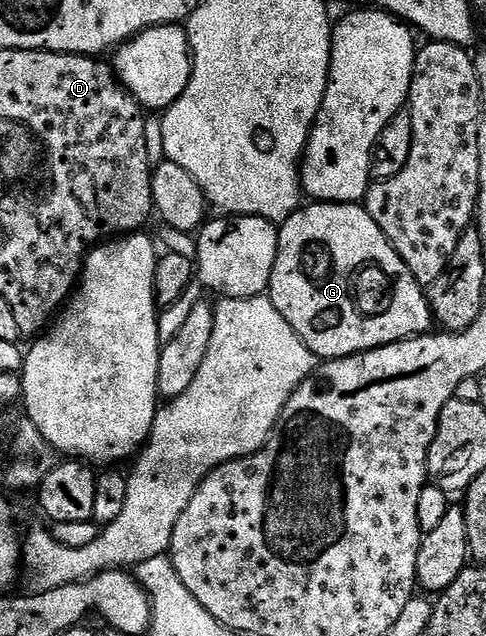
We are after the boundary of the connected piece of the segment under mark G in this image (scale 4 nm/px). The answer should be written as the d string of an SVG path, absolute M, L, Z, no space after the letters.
M311 201L306 205L300 206L299 210L292 213L283 222L279 227L277 261L273 265L269 297L273 301L273 305L277 305L277 313L281 313L281 317L285 317L285 321L289 321L289 325L293 325L293 329L305 341L305 345L316 357L323 361L344 359L350 355L360 355L362 351L372 351L402 339L413 339L416 335L428 334L433 327L431 304L427 301L426 290L416 281L413 273L409 273L405 261L401 261L401 257L395 252L393 245L385 237L385 233L381 233L377 221L373 221L373 217L369 217L366 206L359 203L321 203Z

